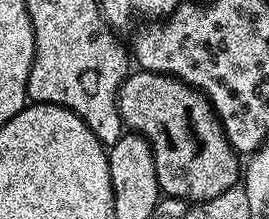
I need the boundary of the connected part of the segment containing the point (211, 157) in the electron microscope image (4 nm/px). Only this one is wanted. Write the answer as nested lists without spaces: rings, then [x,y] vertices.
[[[128,72],[119,88],[119,114],[130,132],[139,134],[153,151],[153,163],[157,167],[157,183],[164,194],[176,197],[184,203],[196,203],[213,199],[237,185],[241,177],[240,154],[230,145],[222,123],[206,97],[191,86],[168,77],[165,73]]]

